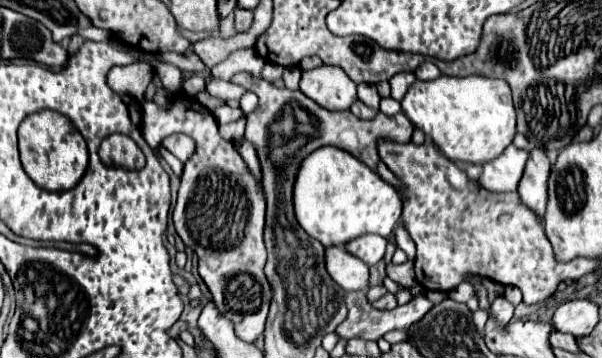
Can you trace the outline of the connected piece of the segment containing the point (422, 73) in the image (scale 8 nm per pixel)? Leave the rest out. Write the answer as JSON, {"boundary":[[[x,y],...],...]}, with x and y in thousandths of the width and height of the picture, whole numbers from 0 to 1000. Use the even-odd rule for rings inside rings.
{"boundary":[[[704,170],[691,198],[691,215],[694,221],[708,221],[708,226],[714,226],[714,221],[724,221],[724,215],[731,215],[734,209],[734,198],[718,176],[718,170]]]}

